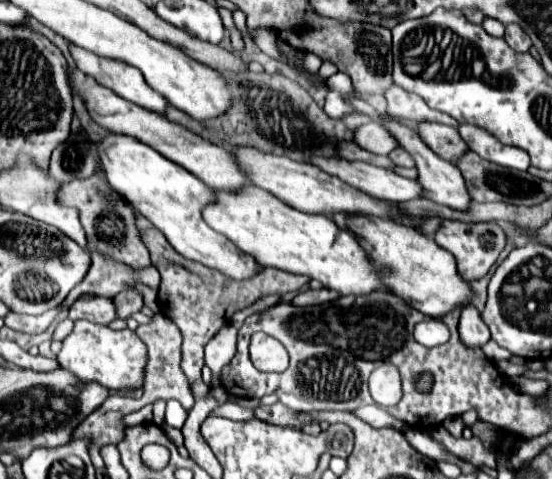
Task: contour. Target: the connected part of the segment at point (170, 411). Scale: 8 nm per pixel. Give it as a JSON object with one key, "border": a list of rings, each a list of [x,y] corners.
{"border":[[[171,399],[166,402],[165,422],[169,426],[181,428],[183,422],[185,422],[185,418],[187,418],[187,412],[185,412],[185,408],[177,400]]]}

